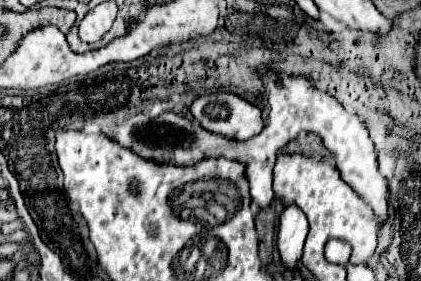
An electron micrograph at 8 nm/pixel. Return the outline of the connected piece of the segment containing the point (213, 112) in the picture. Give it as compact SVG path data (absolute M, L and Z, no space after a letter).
M231 93L201 95L191 105L193 117L211 133L247 141L263 129L261 109Z

